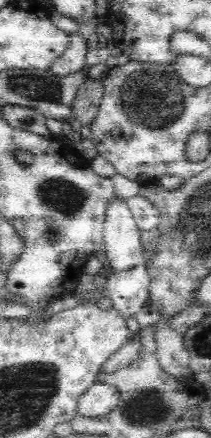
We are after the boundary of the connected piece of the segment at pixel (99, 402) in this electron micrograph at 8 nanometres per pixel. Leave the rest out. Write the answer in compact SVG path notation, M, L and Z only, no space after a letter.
M97 382L80 398L77 414L79 419L94 420L114 410L119 401L120 394L116 387Z

